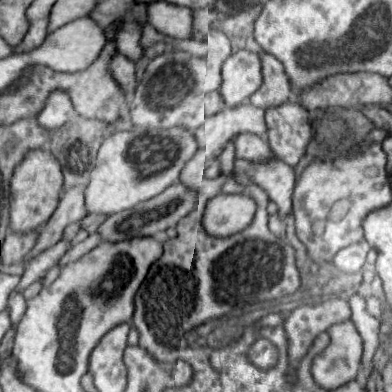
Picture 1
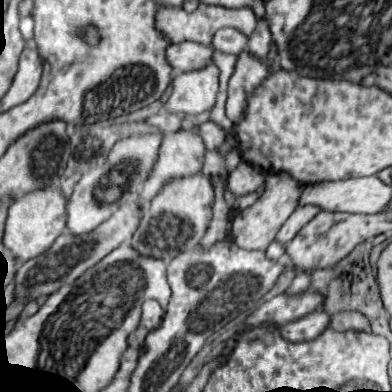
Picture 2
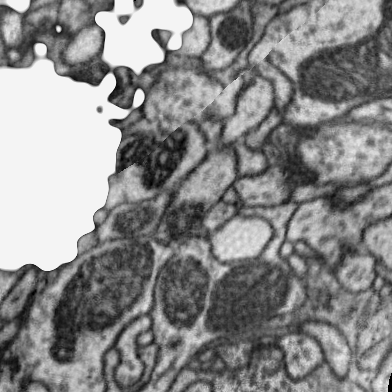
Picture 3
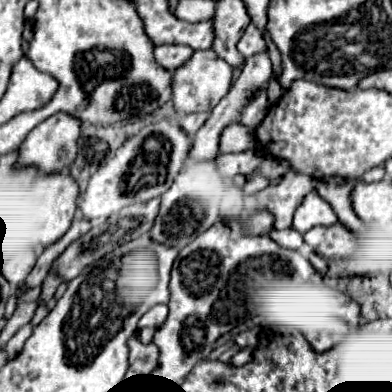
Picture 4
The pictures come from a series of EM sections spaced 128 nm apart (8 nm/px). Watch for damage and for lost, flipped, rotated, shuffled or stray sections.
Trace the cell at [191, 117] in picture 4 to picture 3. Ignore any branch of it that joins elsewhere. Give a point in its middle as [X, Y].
[210, 129]

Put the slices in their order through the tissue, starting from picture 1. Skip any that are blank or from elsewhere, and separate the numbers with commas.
1, 3, 4, 2

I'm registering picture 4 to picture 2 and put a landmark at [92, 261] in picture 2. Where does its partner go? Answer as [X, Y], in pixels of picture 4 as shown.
[98, 263]

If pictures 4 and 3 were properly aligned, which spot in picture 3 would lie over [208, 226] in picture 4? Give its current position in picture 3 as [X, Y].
[197, 241]

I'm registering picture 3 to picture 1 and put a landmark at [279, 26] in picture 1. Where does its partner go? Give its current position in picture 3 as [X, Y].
[297, 47]

